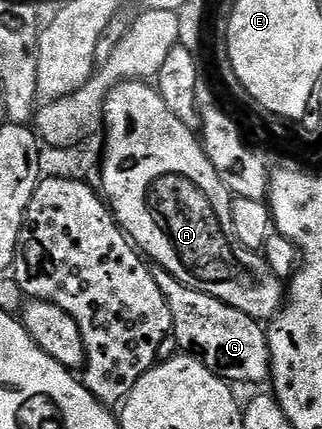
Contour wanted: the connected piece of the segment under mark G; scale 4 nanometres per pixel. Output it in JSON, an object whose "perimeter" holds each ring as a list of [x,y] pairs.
{"perimeter":[[[154,264],[149,270],[154,284],[161,288],[167,307],[170,308],[172,336],[174,340],[176,338],[181,351],[199,359],[215,375],[230,384],[258,384],[269,379],[271,362],[267,331],[257,319],[230,308],[216,297],[184,286],[161,266]]]}

